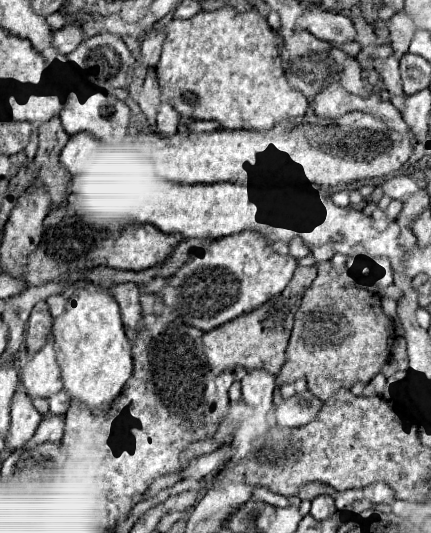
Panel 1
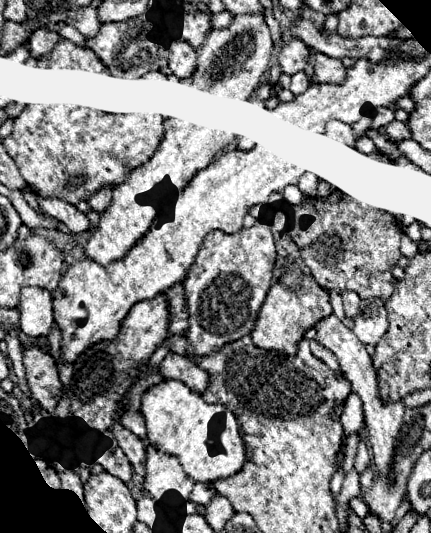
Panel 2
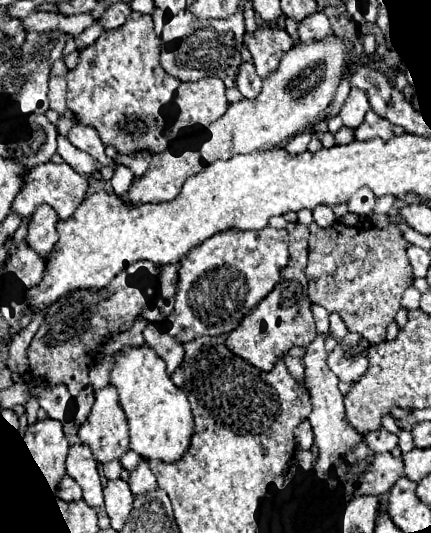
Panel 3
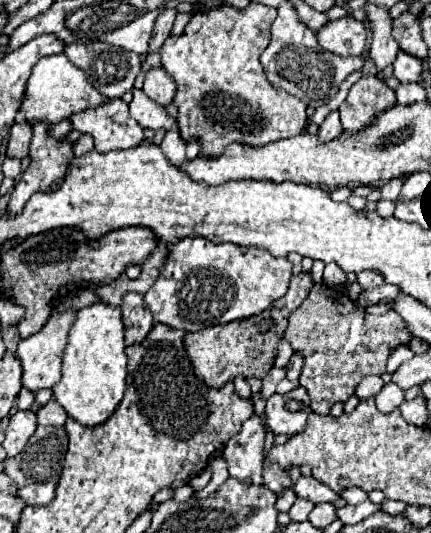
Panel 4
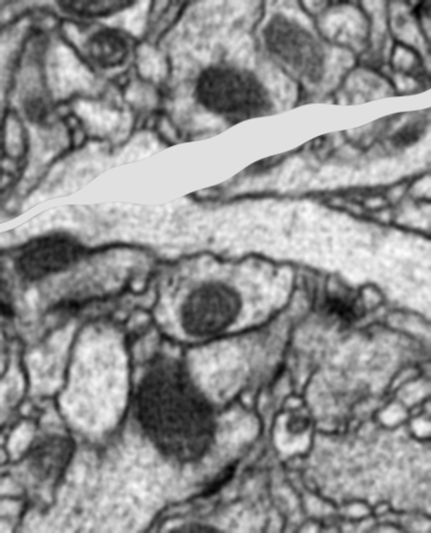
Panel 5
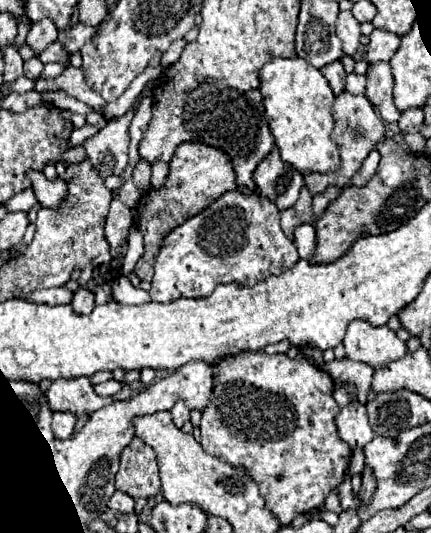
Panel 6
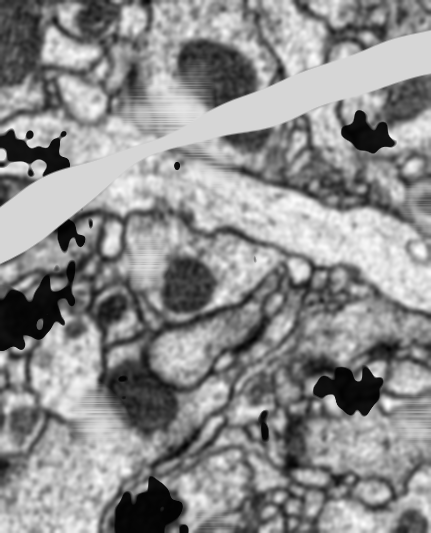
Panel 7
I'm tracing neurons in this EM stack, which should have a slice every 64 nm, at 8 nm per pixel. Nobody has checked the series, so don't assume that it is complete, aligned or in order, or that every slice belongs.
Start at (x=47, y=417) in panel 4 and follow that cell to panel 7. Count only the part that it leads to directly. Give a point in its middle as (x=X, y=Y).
(x=17, y=369)

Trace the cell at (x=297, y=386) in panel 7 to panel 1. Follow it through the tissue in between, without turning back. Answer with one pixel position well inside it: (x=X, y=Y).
(x=341, y=337)

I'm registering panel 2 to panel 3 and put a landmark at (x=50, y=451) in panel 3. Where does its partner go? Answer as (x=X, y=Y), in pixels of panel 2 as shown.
(x=119, y=507)

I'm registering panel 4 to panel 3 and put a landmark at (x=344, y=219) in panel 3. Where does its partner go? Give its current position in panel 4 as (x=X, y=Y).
(x=351, y=284)

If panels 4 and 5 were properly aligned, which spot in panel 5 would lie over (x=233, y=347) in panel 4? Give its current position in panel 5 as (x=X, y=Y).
(x=237, y=359)

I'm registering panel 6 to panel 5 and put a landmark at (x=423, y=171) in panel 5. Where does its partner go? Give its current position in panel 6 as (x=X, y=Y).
(x=74, y=434)

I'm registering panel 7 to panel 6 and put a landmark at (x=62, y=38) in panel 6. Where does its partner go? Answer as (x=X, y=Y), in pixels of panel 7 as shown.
(x=254, y=523)

